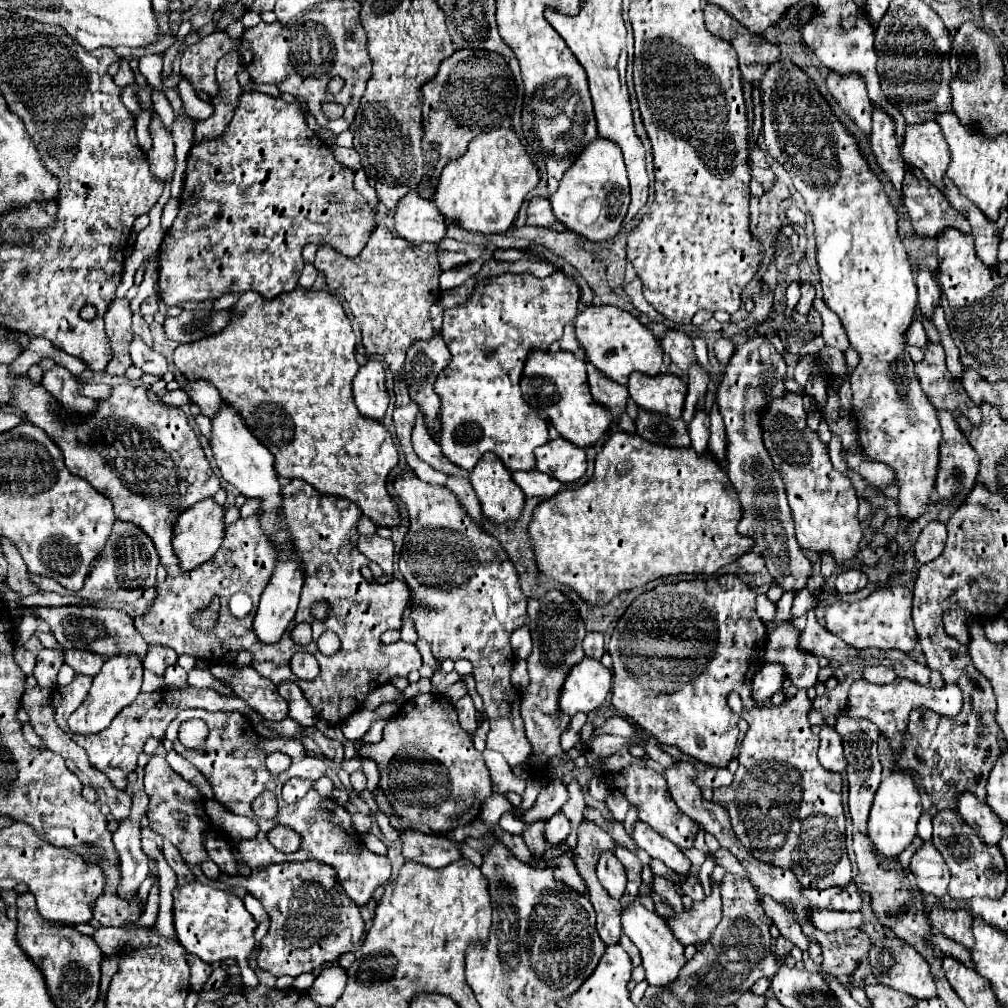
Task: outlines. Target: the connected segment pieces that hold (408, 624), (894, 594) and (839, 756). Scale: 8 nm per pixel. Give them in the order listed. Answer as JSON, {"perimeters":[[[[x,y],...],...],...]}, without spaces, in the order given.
{"perimeters":[[[[405,618],[405,620],[403,620],[401,640],[403,640],[403,642],[409,642],[409,644],[415,644],[415,642],[417,642],[417,632],[413,630],[413,622],[411,622],[409,618]]],[[[891,586],[891,588],[879,588],[869,598],[849,604],[835,600],[827,604],[825,608],[825,628],[845,640],[847,644],[855,648],[897,648],[901,652],[911,652],[917,644],[917,632],[911,618],[911,606],[913,606],[913,592],[903,586]]],[[[826,722],[821,726],[821,746],[819,746],[819,762],[823,768],[831,772],[843,772],[847,766],[847,760],[843,756],[843,744],[841,736],[835,732]]]]}

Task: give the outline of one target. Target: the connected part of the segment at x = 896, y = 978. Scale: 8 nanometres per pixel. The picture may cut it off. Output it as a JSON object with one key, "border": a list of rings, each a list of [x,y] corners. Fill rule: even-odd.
{"border":[[[883,938],[883,940],[877,940],[871,946],[871,950],[869,950],[869,960],[871,960],[873,976],[877,978],[877,982],[881,982],[881,984],[885,984],[885,986],[889,986],[893,990],[905,992],[905,994],[909,994],[909,996],[913,996],[917,1000],[927,1000],[927,998],[937,996],[935,980],[931,976],[929,964],[907,942],[903,942],[899,938]]]}

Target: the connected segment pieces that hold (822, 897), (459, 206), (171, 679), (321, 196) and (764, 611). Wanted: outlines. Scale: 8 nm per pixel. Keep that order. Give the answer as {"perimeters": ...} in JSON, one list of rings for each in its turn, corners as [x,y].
{"perimeters":[[[[827,888],[827,890],[801,890],[803,892],[803,896],[809,900],[809,902],[813,902],[815,906],[819,906],[819,908],[829,908],[829,902],[831,902],[831,898],[837,894],[837,892],[841,892],[839,888]]],[[[497,128],[469,142],[469,150],[457,162],[449,162],[441,176],[433,202],[455,226],[479,234],[503,234],[511,228],[527,192],[539,184],[539,172],[529,160],[513,128]]],[[[173,664],[173,666],[169,666],[169,670],[165,670],[163,680],[165,680],[165,688],[169,688],[169,690],[185,688],[187,686],[187,672],[181,666]]],[[[243,92],[239,96],[239,104],[233,112],[233,120],[227,126],[227,130],[217,138],[217,140],[203,140],[201,144],[191,148],[191,154],[187,158],[187,176],[185,176],[185,184],[183,184],[183,192],[179,196],[179,214],[173,222],[173,226],[167,230],[161,248],[159,248],[159,282],[158,291],[163,292],[163,300],[167,306],[175,306],[181,300],[195,300],[195,302],[203,302],[203,300],[217,300],[229,292],[245,292],[245,290],[253,290],[259,292],[263,298],[275,298],[283,292],[291,292],[293,288],[297,288],[297,280],[301,276],[303,270],[303,258],[301,258],[301,250],[307,242],[319,244],[319,246],[331,246],[335,252],[343,254],[343,256],[357,256],[371,232],[375,228],[375,216],[371,206],[365,202],[365,198],[361,194],[357,194],[357,190],[353,188],[353,170],[343,166],[341,162],[335,160],[331,148],[305,124],[305,116],[301,112],[301,108],[297,104],[287,104],[281,98],[273,98],[261,92]]],[[[759,594],[757,596],[757,616],[763,620],[763,622],[769,622],[775,614],[775,604],[769,602],[769,598],[765,594]]]]}

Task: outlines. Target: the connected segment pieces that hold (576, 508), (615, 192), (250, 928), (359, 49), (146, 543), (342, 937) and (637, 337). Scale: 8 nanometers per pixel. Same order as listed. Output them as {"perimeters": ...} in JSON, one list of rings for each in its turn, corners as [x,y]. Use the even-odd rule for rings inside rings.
{"perimeters":[[[[615,432],[609,436],[609,442],[603,444],[601,452],[595,458],[595,472],[591,476],[591,480],[579,488],[571,488],[571,490],[563,490],[559,494],[555,494],[553,498],[543,500],[535,512],[533,512],[533,520],[527,526],[529,538],[531,538],[531,550],[533,550],[533,558],[539,570],[539,578],[537,582],[559,582],[565,584],[569,590],[577,592],[579,598],[589,604],[589,606],[605,606],[609,604],[617,594],[633,590],[633,588],[641,588],[647,582],[653,580],[667,580],[679,574],[693,574],[697,578],[701,576],[711,576],[715,574],[719,568],[735,562],[741,554],[745,554],[751,546],[753,540],[745,538],[737,532],[737,524],[741,520],[741,506],[737,502],[737,492],[733,490],[733,486],[729,484],[729,478],[725,474],[725,468],[719,466],[713,456],[707,452],[703,456],[697,456],[695,450],[691,448],[667,448],[667,446],[653,446],[643,442],[643,438],[639,438],[637,434],[627,434],[627,432]]],[[[597,138],[591,142],[575,164],[565,172],[559,182],[559,190],[549,198],[553,214],[559,222],[589,242],[609,242],[621,228],[621,222],[629,208],[629,180],[625,174],[625,162],[615,142]]],[[[197,880],[185,886],[177,886],[173,890],[173,922],[177,940],[189,954],[195,954],[207,964],[233,958],[240,966],[243,985],[252,989],[259,986],[260,982],[247,959],[255,946],[253,932],[257,928],[257,922],[245,910],[241,898]]],[[[325,2],[325,6],[315,6],[313,10],[299,14],[299,18],[289,26],[281,26],[279,22],[259,22],[255,28],[243,32],[241,36],[243,66],[251,74],[253,82],[275,86],[287,84],[285,90],[289,94],[307,98],[309,110],[317,118],[319,126],[339,134],[353,122],[359,100],[365,92],[365,84],[371,78],[367,36],[359,22],[359,10],[359,2]],[[335,76],[343,78],[345,84],[341,92],[331,94],[327,92],[327,84]],[[323,102],[343,104],[345,114],[337,118],[337,122],[329,120],[323,114]]],[[[115,520],[113,532],[99,554],[99,558],[91,564],[91,572],[85,578],[85,586],[75,592],[77,598],[85,600],[109,600],[111,604],[129,604],[143,594],[145,588],[155,586],[155,568],[159,564],[157,550],[151,538],[135,524]]],[[[317,860],[303,862],[281,862],[267,870],[259,870],[249,878],[229,876],[221,872],[221,886],[243,886],[253,894],[271,918],[271,928],[261,940],[257,954],[257,966],[271,972],[273,976],[299,976],[313,972],[327,962],[337,960],[341,954],[351,952],[359,946],[365,922],[359,908],[349,902],[349,896],[337,886],[333,868]]],[[[587,306],[575,316],[575,336],[585,350],[585,358],[609,380],[627,386],[627,378],[633,370],[657,376],[663,364],[663,352],[659,342],[647,326],[643,326],[633,314],[615,306]]]]}

